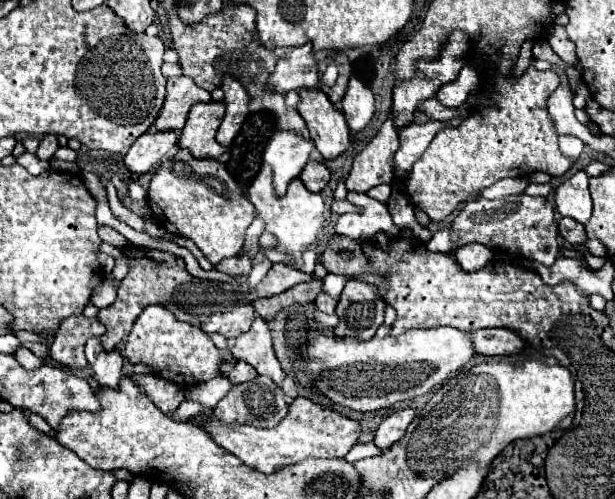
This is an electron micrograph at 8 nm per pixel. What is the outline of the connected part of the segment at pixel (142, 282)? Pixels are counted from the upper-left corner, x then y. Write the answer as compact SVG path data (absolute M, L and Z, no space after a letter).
M131 245L123 251L137 251L131 257L127 257L131 271L117 289L117 301L107 309L101 309L97 315L97 319L107 327L107 333L101 337L101 343L107 351L115 349L117 343L129 335L131 325L135 323L137 315L149 305L163 305L179 321L193 323L195 327L199 327L205 333L219 333L223 337L239 337L241 333L245 333L251 327L251 323L255 319L255 309L253 309L255 299L273 297L301 281L309 281L307 273L287 267L285 263L275 263L257 287L247 287L247 285L235 287L231 283L195 279L187 273L185 261L181 257L159 251L159 249L143 249L143 247Z

